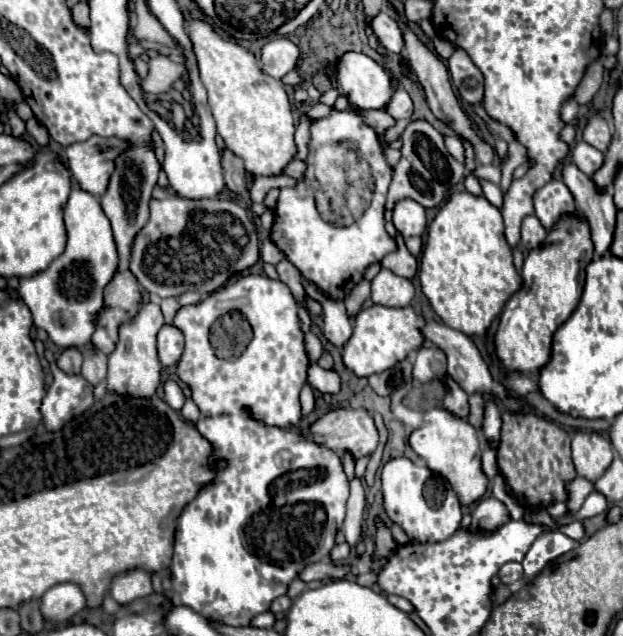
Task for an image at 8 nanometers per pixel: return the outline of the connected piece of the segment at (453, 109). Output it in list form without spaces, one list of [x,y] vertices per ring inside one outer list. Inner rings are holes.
[[[400,22],[400,28],[402,28],[402,36],[404,36],[404,52],[406,52],[406,58],[408,58],[410,66],[414,68],[414,72],[416,72],[416,76],[418,76],[418,82],[422,84],[422,88],[424,88],[424,92],[426,92],[426,100],[428,100],[428,106],[430,106],[430,110],[434,112],[434,116],[440,118],[442,122],[448,122],[450,128],[452,128],[456,134],[468,138],[468,140],[474,144],[476,160],[478,160],[480,164],[492,164],[492,160],[494,160],[494,148],[492,148],[490,144],[486,144],[482,138],[478,138],[476,132],[472,130],[468,116],[462,112],[460,104],[458,104],[458,100],[456,100],[456,96],[454,96],[454,92],[452,92],[450,78],[448,78],[448,70],[446,70],[444,62],[442,62],[442,60],[438,58],[438,54],[434,54],[424,42],[420,42],[420,38],[418,38],[406,24]]]

